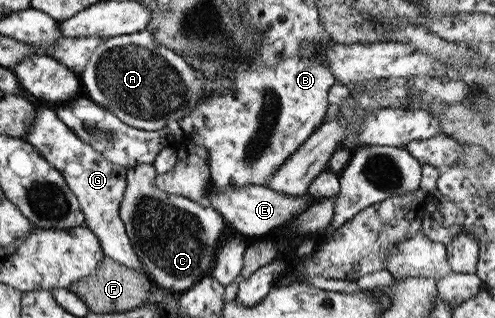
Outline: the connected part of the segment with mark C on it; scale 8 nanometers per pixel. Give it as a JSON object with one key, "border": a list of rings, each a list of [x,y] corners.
{"border":[[[153,164],[128,169],[119,218],[123,220],[131,247],[155,285],[169,293],[181,294],[203,276],[211,274],[216,249],[222,244],[222,239],[240,234],[211,206],[156,189],[156,176]]]}

